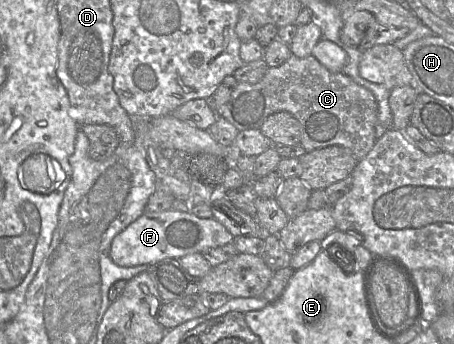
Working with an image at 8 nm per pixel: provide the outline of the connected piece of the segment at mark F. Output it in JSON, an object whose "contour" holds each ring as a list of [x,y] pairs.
{"contour":[[[146,212],[113,239],[109,257],[120,267],[151,265],[158,261],[202,253],[232,243],[232,234],[215,218],[199,218],[190,212]]]}

